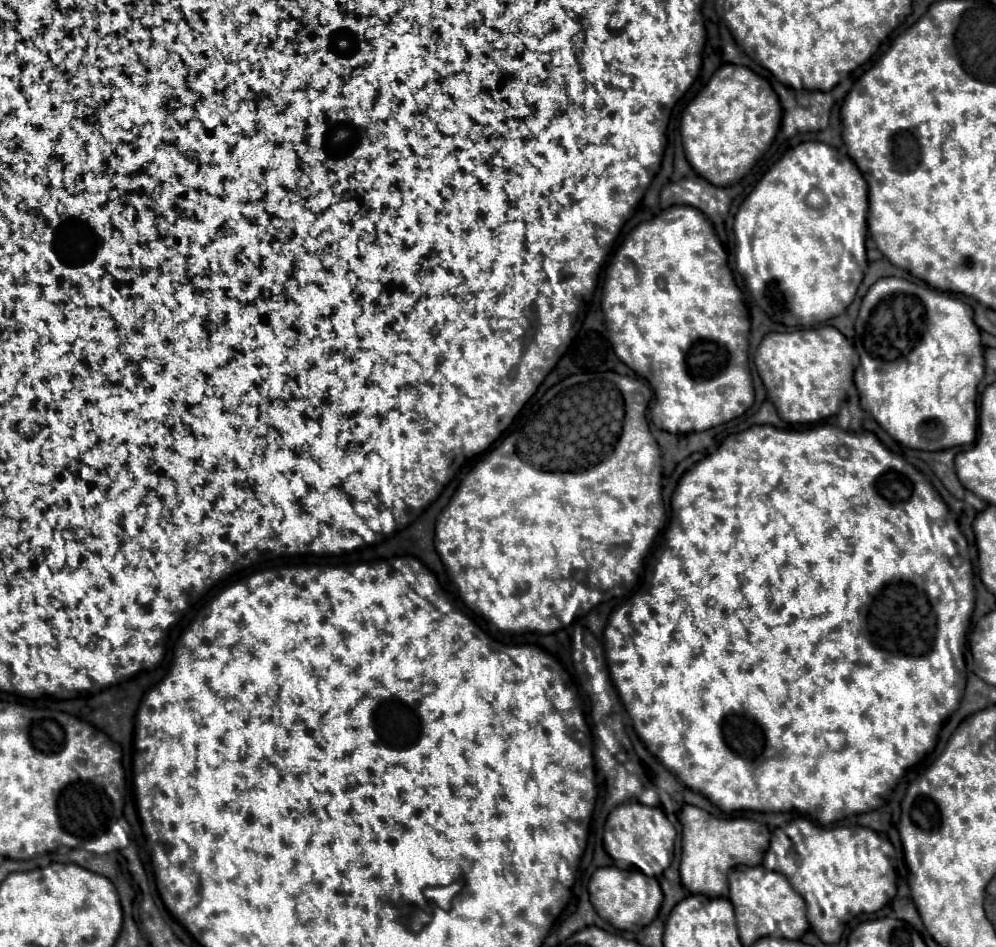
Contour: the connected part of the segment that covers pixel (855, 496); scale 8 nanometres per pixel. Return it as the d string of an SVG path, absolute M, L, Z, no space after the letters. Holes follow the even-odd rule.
M829 423L819 424L815 427L813 425L808 429L801 429L801 431L799 429L785 431L785 429L777 429L777 427L771 427L771 425L755 425L755 427L751 427L751 429L743 431L743 433L729 435L713 453L708 454L699 463L695 463L681 477L681 481L679 481L679 485L677 485L677 489L673 493L673 499L671 499L671 511L673 511L673 519L671 519L671 527L665 533L665 545L663 545L663 549L659 553L655 553L653 561L647 563L645 577L643 577L643 589L639 589L639 593L635 593L629 601L620 605L612 613L608 625L605 627L605 635L603 635L603 647L605 647L605 657L607 657L611 681L613 681L615 689L617 689L617 693L619 693L619 697L621 697L621 701L623 701L627 713L629 713L629 717L633 719L633 729L637 731L637 735L641 737L645 747L669 771L673 771L689 789L705 795L721 811L751 809L751 811L773 811L773 813L777 813L777 811L793 811L795 809L799 813L811 815L813 819L817 819L823 825L829 825L833 821L845 819L845 817L855 815L855 813L867 813L867 811L879 809L885 803L885 797L891 795L893 787L906 774L906 771L916 765L917 761L921 761L927 753L931 753L935 749L935 743L937 743L937 721L939 721L939 731L941 731L941 727L945 723L945 715L949 717L957 709L966 685L964 655L972 655L972 653L970 653L970 649L966 649L968 644L965 637L967 628L970 625L973 607L975 607L974 573L967 554L968 543L959 529L955 515L947 509L945 501L931 487L931 483L911 463L907 463L903 457L891 455L879 443L879 439L873 433L849 433L849 431L843 431L841 427ZM761 771L767 771L765 779L761 779Z

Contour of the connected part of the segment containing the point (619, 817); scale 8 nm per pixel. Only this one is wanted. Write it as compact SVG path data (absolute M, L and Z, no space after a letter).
M629 801L629 803L617 805L611 811L605 823L603 843L605 851L611 855L614 864L620 869L640 871L649 877L661 877L661 873L671 863L675 837L677 837L677 831L669 823L661 807L647 807L637 801Z

